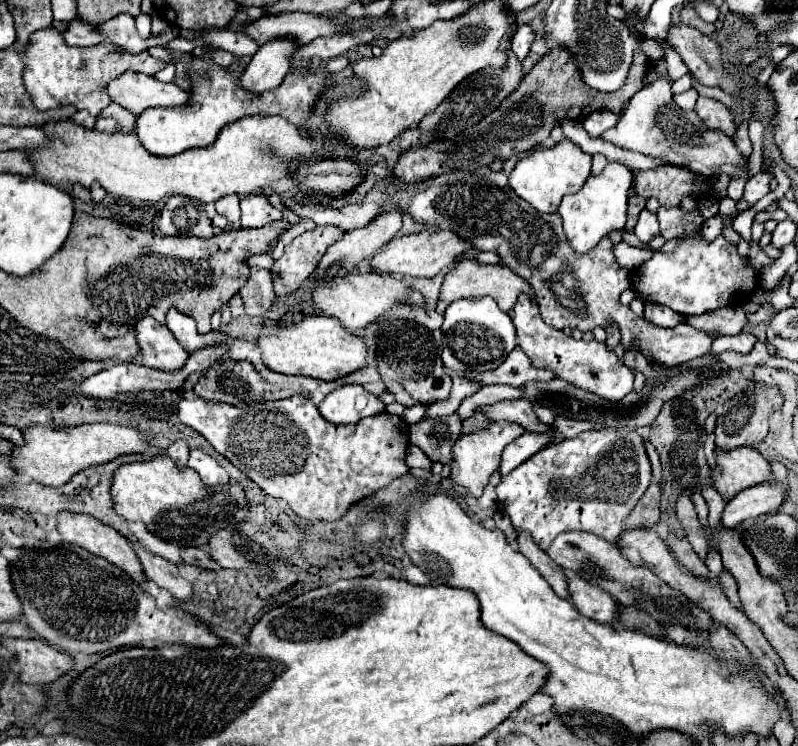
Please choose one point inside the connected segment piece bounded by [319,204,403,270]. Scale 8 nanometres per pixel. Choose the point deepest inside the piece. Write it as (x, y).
(360, 244)

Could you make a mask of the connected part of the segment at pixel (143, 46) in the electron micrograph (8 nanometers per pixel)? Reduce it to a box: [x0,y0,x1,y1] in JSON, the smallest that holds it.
[103,16,179,54]

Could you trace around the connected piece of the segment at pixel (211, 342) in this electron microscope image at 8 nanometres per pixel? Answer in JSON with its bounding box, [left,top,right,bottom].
[167,308,231,352]

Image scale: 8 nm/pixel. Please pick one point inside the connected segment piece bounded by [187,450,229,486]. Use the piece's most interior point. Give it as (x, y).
(209, 471)

